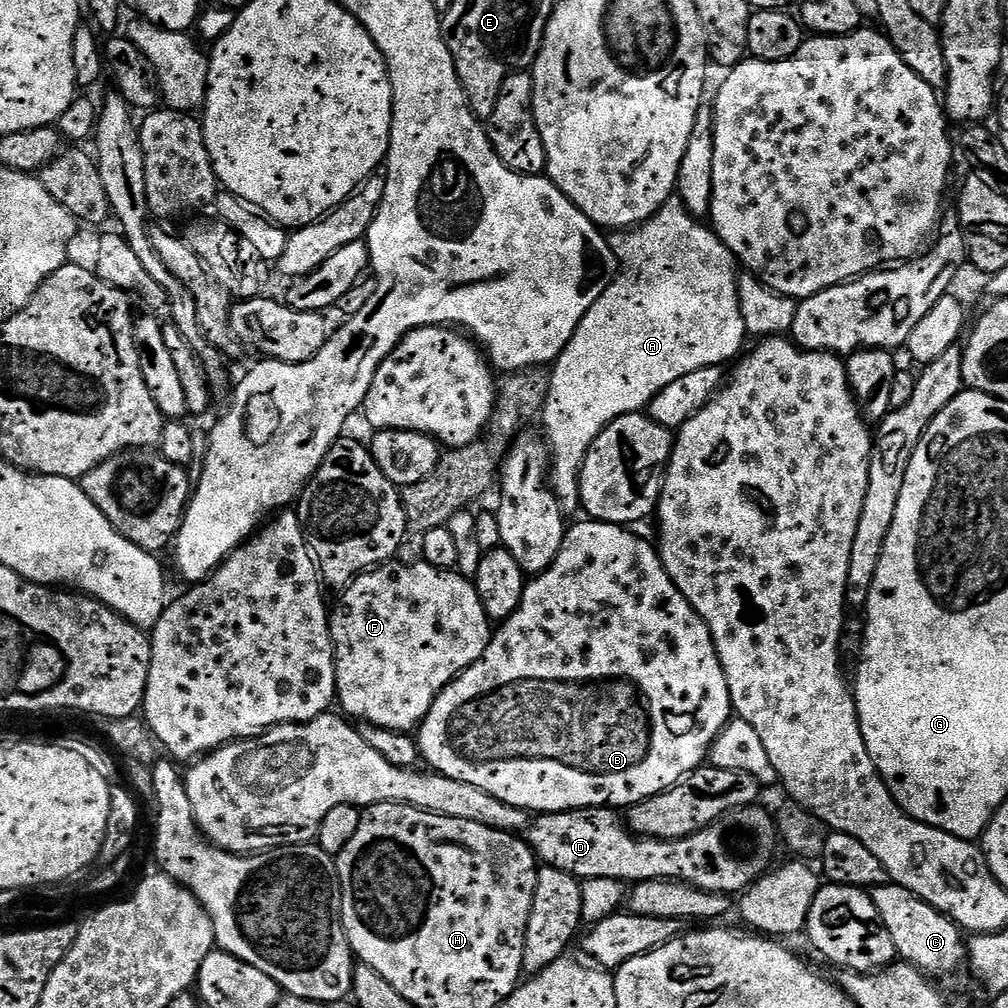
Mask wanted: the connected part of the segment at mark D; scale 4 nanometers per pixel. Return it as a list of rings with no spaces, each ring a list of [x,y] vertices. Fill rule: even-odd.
[[[760,807],[736,808],[694,835],[683,836],[681,840],[653,840],[635,835],[626,827],[621,813],[615,808],[575,808],[573,812],[537,815],[527,829],[526,843],[536,853],[536,859],[541,865],[562,870],[581,882],[610,878],[635,886],[647,880],[678,880],[693,884],[704,892],[743,894],[773,867],[776,844],[778,846],[776,817],[771,811],[767,812]]]

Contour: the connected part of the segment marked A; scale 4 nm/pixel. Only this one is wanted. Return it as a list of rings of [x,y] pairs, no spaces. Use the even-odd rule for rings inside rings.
[[[679,199],[669,200],[646,223],[631,230],[617,231],[611,237],[610,243],[612,253],[616,256],[618,279],[605,292],[602,299],[582,318],[578,330],[574,330],[572,341],[564,347],[563,354],[560,355],[559,360],[551,369],[551,372],[553,371],[552,381],[548,384],[548,397],[544,400],[545,433],[543,432],[543,435],[546,437],[546,443],[550,449],[550,484],[560,501],[561,508],[568,514],[572,514],[575,508],[581,507],[580,471],[584,465],[584,459],[594,442],[594,438],[598,438],[598,434],[602,434],[602,430],[606,430],[606,426],[610,426],[610,422],[614,422],[619,416],[625,416],[631,412],[644,412],[651,404],[652,399],[662,390],[666,390],[666,386],[670,386],[670,382],[678,382],[678,378],[686,378],[686,374],[694,374],[694,370],[724,366],[727,365],[727,360],[733,359],[732,361],[735,361],[741,355],[740,347],[743,346],[744,340],[746,341],[748,336],[748,331],[744,325],[744,315],[740,309],[740,286],[738,271],[736,272],[736,268],[738,269],[736,255],[720,241],[720,237],[707,223],[701,222],[687,208],[683,207]]]

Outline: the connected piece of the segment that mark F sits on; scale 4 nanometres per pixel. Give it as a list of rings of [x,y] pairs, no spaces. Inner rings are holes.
[[[389,562],[372,569],[371,572],[365,572],[363,576],[359,576],[347,588],[343,589],[341,596],[344,597],[341,598],[340,605],[331,609],[330,627],[332,630],[332,646],[336,649],[336,695],[338,704],[344,707],[342,709],[343,715],[353,721],[360,720],[359,722],[364,724],[373,724],[375,728],[385,728],[390,732],[408,734],[419,729],[420,723],[426,718],[430,708],[434,706],[441,690],[447,684],[452,683],[457,676],[461,676],[471,664],[482,658],[486,646],[494,635],[494,624],[488,619],[486,610],[482,606],[482,598],[471,579],[465,578],[455,571],[443,572],[437,568],[431,568],[423,562],[417,562],[417,564],[400,563]]]

